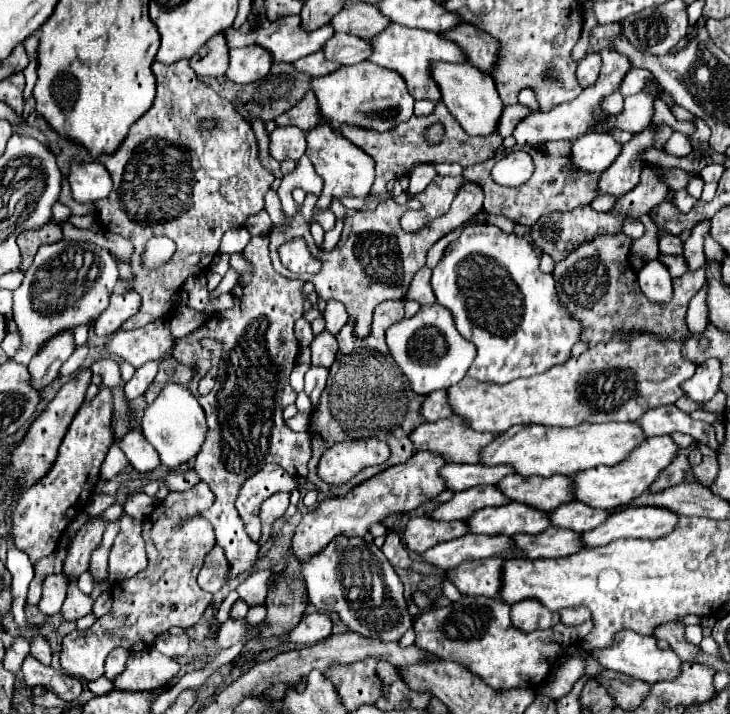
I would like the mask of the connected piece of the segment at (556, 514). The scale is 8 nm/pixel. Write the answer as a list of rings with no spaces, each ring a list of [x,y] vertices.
[[[582,502],[564,504],[562,508],[556,508],[550,514],[552,514],[552,526],[572,528],[576,532],[588,532],[588,530],[600,526],[610,516],[608,510],[592,508]]]

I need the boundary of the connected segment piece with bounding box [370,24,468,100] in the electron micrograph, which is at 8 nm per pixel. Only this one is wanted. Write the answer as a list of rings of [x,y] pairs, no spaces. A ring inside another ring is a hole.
[[[390,24],[384,32],[380,32],[380,36],[372,40],[372,46],[374,52],[370,56],[370,62],[396,70],[406,80],[408,92],[412,92],[416,100],[420,98],[438,100],[440,96],[440,88],[432,78],[434,62],[468,62],[466,52],[452,40],[446,40],[444,36],[436,36],[436,32],[420,32],[418,28],[404,28],[402,24]]]

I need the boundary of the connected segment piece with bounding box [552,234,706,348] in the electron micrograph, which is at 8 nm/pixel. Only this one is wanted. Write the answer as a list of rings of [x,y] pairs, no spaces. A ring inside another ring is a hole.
[[[600,234],[592,242],[582,244],[578,250],[570,252],[566,260],[558,262],[554,268],[556,292],[560,304],[582,324],[580,342],[592,348],[600,340],[608,340],[614,332],[652,332],[656,336],[670,336],[670,338],[684,338],[688,334],[686,328],[686,310],[692,296],[704,286],[706,282],[706,266],[686,272],[684,276],[676,278],[674,296],[666,304],[650,302],[638,286],[636,272],[628,264],[632,240],[624,234]]]

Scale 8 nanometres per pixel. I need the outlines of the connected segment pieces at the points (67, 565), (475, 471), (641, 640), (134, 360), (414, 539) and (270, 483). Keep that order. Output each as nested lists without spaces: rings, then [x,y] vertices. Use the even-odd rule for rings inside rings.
[[[96,516],[76,532],[76,536],[72,538],[66,562],[64,562],[64,570],[62,570],[68,578],[74,578],[74,576],[78,578],[82,572],[86,572],[90,552],[96,548],[100,536],[106,530],[106,524],[108,522],[104,518]]]
[[[446,464],[442,476],[446,486],[460,492],[478,484],[498,484],[504,476],[512,474],[512,466],[486,466],[486,464]]]
[[[618,632],[612,646],[608,646],[608,648],[604,648],[600,652],[592,652],[592,656],[598,658],[604,668],[624,672],[624,674],[634,676],[638,680],[644,680],[648,684],[674,680],[682,672],[682,662],[680,662],[680,658],[676,656],[676,652],[672,648],[662,650],[662,648],[656,646],[654,636],[640,636],[636,632]]]
[[[158,318],[144,328],[128,332],[118,330],[108,340],[108,350],[116,358],[130,362],[134,368],[140,368],[150,360],[160,360],[166,352],[172,350],[172,346],[174,338],[170,334],[168,318]]]
[[[418,516],[406,522],[404,538],[410,550],[422,554],[440,542],[454,540],[464,534],[468,534],[468,524],[464,520],[442,522],[442,520],[432,520],[428,516]]]
[[[268,464],[244,482],[236,500],[236,509],[244,522],[246,533],[254,542],[258,542],[262,535],[260,504],[276,492],[290,492],[296,488],[298,478],[290,476],[288,472],[284,472],[284,468],[276,464]]]

